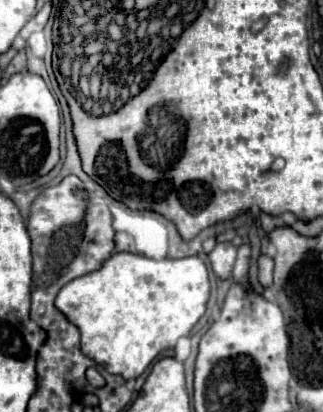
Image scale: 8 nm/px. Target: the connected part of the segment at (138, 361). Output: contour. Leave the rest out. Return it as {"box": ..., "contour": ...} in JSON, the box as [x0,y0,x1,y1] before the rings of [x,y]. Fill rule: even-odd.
{"box":[56,253,210,379],"contour":[[[114,253],[108,257],[100,269],[82,275],[68,285],[64,285],[56,297],[56,309],[66,315],[66,319],[78,327],[82,335],[82,353],[104,365],[108,373],[122,375],[124,379],[136,379],[144,369],[160,355],[164,349],[176,345],[184,335],[190,335],[192,327],[206,311],[210,295],[208,269],[200,257],[182,259],[148,259],[136,253]]]}

